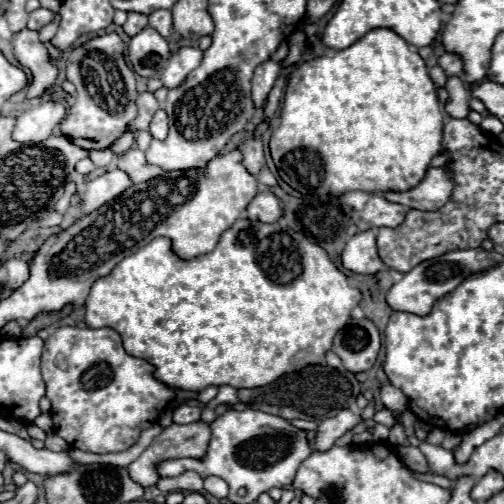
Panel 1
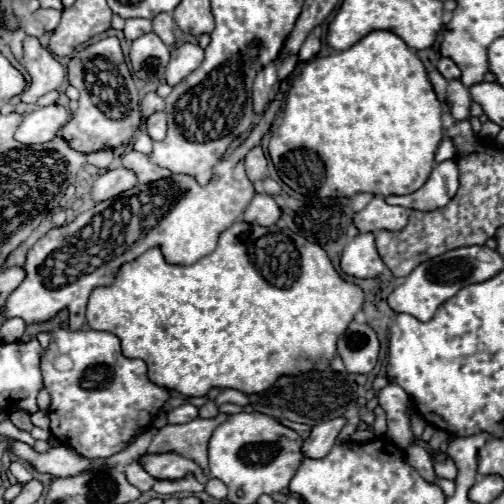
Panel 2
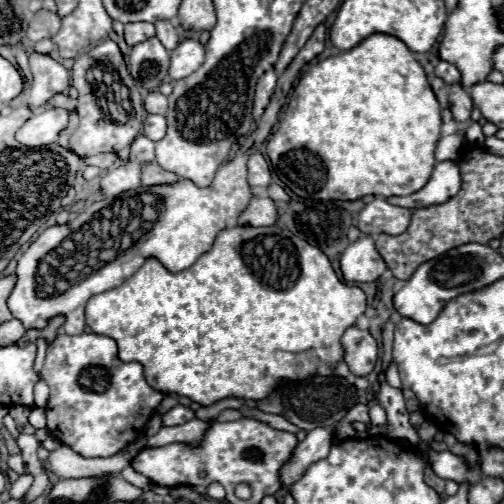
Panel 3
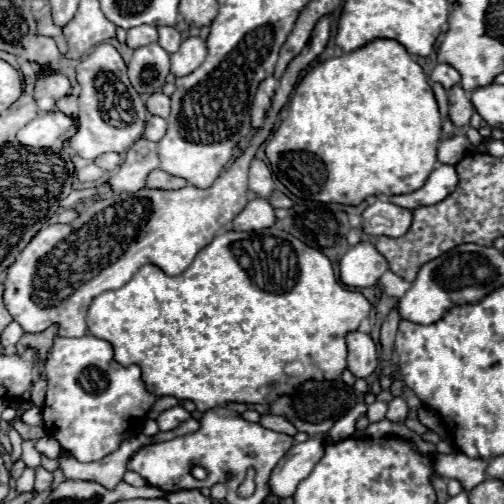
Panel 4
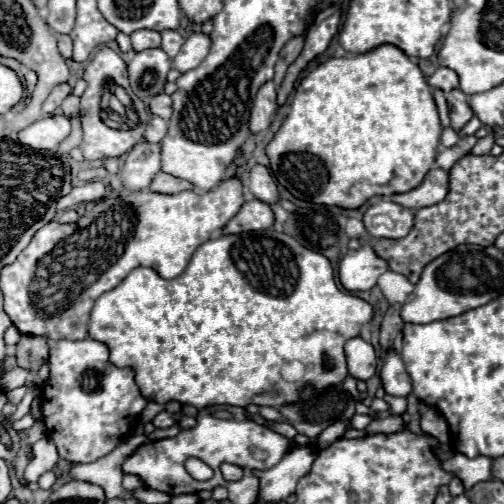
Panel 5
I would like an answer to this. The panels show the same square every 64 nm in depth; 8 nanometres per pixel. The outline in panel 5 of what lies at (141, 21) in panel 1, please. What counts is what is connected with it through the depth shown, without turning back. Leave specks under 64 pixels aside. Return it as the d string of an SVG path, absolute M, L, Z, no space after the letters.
M138 30L130 36L132 40L132 48L136 52L142 52L142 50L148 50L148 48L158 48L160 46L160 34L154 32L154 30Z

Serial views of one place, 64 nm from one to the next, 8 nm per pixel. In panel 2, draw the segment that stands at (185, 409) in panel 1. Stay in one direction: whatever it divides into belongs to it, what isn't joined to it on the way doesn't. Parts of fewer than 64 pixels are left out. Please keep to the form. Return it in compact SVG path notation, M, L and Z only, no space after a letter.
M182 404L178 408L174 408L170 414L168 414L168 422L170 424L184 424L184 422L190 422L198 416L198 410L192 406L192 404Z

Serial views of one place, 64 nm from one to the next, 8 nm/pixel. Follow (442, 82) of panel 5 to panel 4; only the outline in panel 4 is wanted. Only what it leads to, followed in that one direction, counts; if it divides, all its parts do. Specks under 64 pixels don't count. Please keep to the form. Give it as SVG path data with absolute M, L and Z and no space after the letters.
M438 64L438 66L434 68L434 72L430 74L430 80L442 84L444 90L448 90L448 88L460 84L460 74L458 74L452 66L448 66L448 64Z

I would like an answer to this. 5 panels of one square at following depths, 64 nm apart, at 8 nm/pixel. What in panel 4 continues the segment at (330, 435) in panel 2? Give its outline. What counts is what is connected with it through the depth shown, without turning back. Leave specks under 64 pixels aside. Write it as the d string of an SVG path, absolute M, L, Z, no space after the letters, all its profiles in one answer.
M310 438L302 444L294 444L286 456L276 464L268 480L270 494L276 498L288 498L296 492L300 480L304 480L316 462L324 456L324 438Z

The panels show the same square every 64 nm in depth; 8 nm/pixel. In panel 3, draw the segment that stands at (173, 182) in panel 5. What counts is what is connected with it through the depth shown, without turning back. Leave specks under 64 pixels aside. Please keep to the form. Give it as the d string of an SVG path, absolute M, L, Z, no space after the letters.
M144 164L142 168L142 184L144 186L156 186L156 184L176 184L180 180L174 172L162 170L158 164Z

